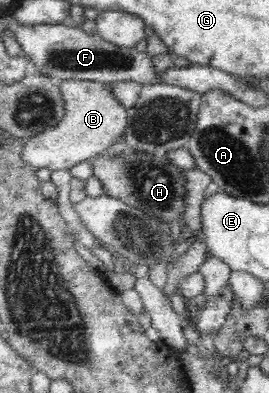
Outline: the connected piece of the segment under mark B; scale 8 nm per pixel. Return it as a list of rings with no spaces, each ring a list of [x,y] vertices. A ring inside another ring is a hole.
[[[71,78],[59,81],[59,84],[66,101],[66,118],[58,128],[48,129],[33,139],[23,141],[21,160],[34,170],[43,167],[51,171],[69,170],[118,143],[127,131],[127,112],[113,96],[109,96],[101,82]]]

